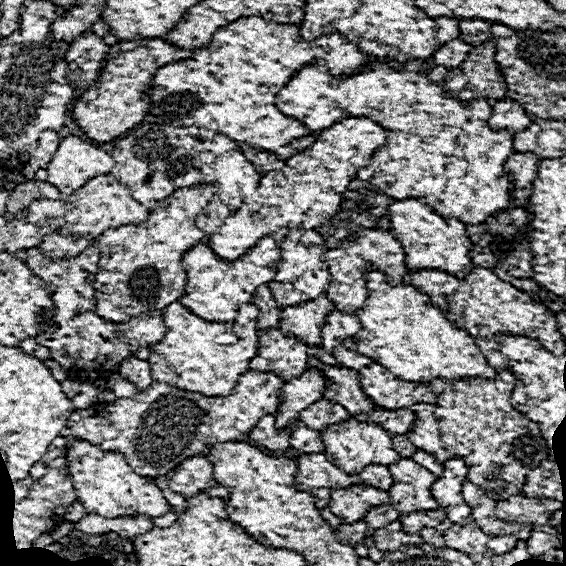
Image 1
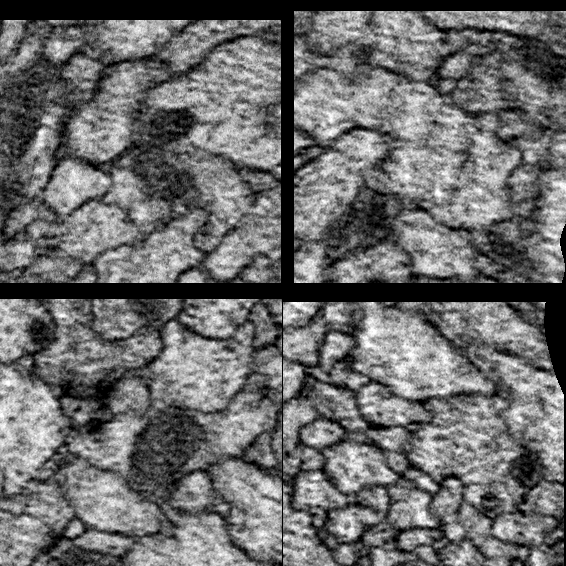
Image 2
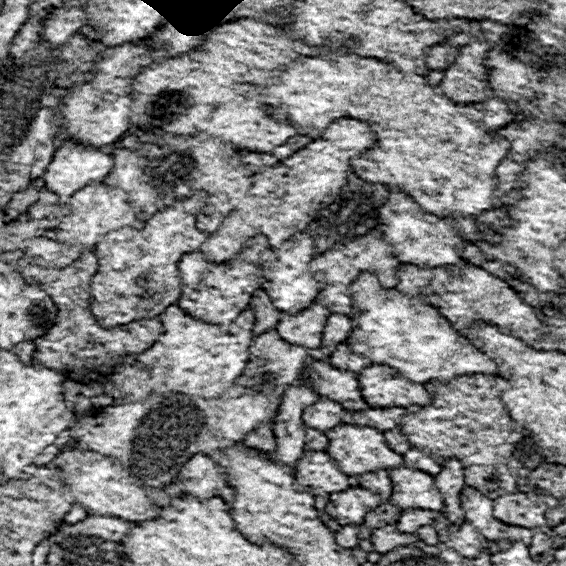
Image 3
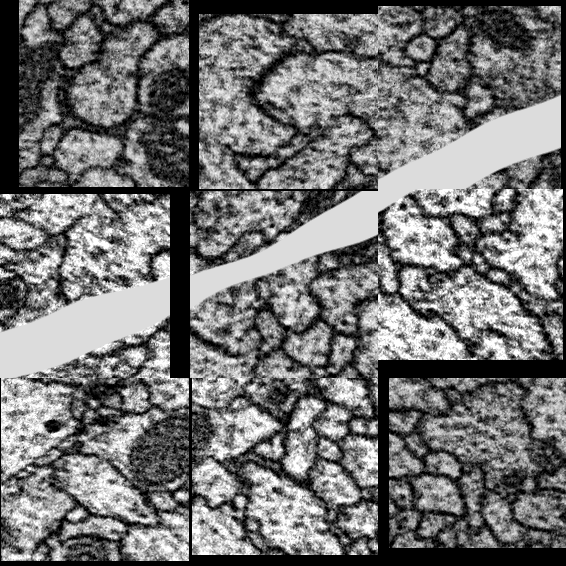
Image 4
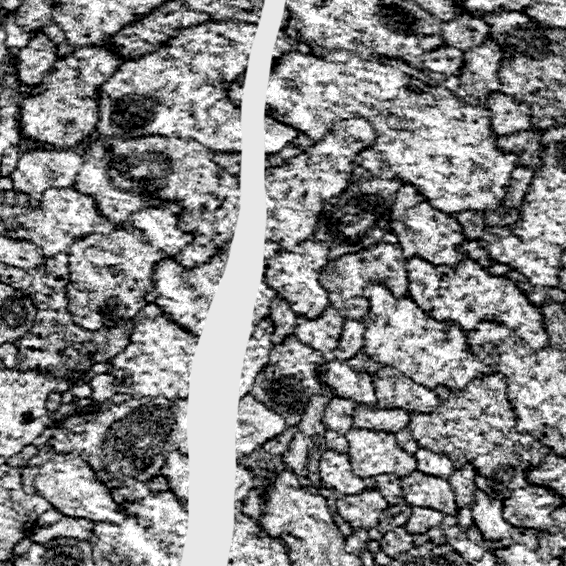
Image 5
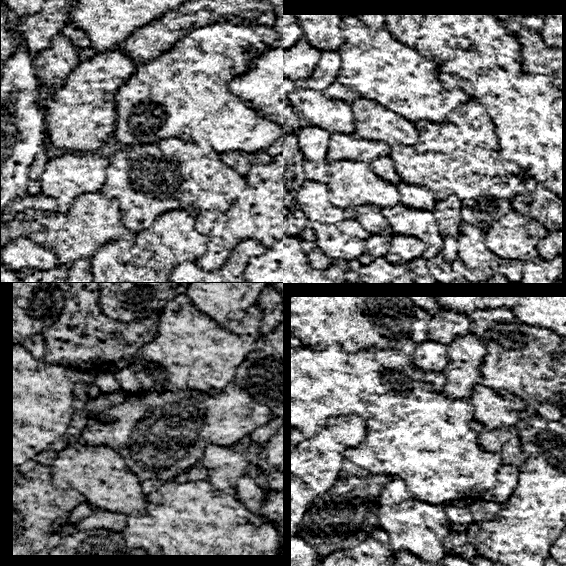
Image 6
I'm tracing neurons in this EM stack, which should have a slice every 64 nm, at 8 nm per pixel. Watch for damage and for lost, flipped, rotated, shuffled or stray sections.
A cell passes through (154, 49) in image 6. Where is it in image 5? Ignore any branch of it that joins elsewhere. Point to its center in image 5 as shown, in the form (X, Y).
(220, 6)

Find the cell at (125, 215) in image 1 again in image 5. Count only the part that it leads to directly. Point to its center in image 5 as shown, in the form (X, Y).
(65, 214)

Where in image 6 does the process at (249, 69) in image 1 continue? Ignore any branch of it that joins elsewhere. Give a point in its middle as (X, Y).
(185, 95)

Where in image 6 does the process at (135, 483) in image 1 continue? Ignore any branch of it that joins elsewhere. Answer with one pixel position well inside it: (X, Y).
(108, 484)

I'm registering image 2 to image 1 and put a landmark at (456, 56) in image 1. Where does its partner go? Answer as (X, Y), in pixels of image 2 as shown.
(467, 67)

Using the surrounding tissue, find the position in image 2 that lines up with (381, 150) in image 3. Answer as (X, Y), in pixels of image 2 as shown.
(392, 161)

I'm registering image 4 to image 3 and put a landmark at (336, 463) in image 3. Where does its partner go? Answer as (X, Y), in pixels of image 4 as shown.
(348, 474)

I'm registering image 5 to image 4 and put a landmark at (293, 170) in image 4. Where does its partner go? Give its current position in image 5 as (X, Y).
(300, 170)

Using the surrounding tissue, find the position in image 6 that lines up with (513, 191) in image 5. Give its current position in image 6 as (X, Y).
(502, 486)

